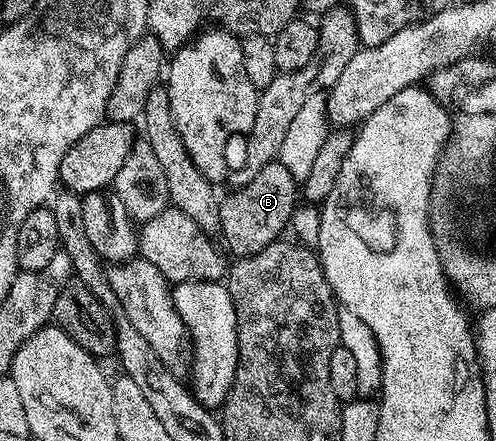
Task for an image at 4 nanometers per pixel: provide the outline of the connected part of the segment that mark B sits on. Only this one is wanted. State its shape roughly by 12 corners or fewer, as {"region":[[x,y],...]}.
{"region":[[280,162],[222,199],[224,247],[259,254],[282,239],[299,182]]}

